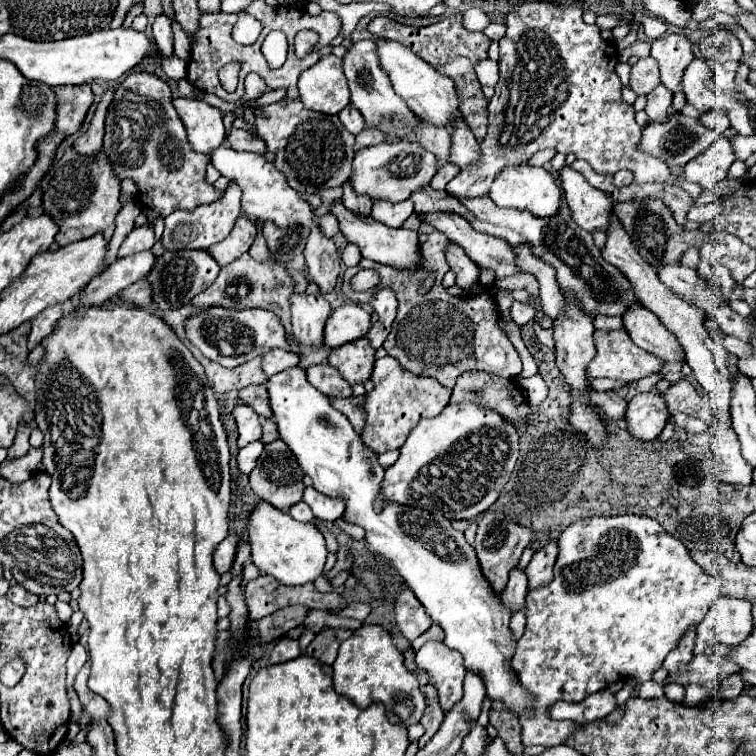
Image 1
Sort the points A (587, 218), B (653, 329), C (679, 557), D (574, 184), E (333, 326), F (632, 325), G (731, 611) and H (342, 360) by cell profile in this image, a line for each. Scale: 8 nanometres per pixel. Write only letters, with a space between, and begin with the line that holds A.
A D
B F
C
E
G
H

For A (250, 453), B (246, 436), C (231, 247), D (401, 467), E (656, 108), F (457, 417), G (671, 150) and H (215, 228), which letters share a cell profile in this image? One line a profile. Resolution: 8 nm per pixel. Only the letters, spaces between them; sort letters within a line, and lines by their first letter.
A
B
C
D F
E
G
H

